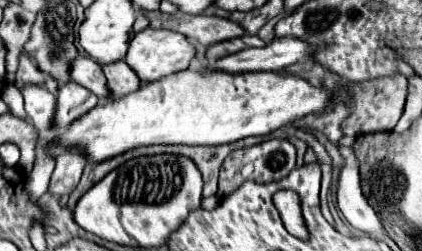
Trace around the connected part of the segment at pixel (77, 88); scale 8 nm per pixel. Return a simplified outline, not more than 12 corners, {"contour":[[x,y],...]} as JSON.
{"contour":[[77,82],[59,84],[53,128],[67,130],[99,98]]}

